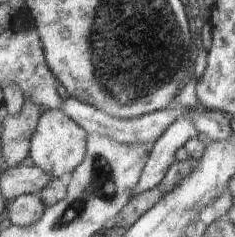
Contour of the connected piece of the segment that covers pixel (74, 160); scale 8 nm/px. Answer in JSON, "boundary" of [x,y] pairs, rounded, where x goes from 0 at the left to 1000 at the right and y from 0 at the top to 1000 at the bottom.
{"boundary":[[[187,464],[132,578],[115,684],[200,722],[230,751],[289,751],[353,679],[374,561],[260,464]]]}

